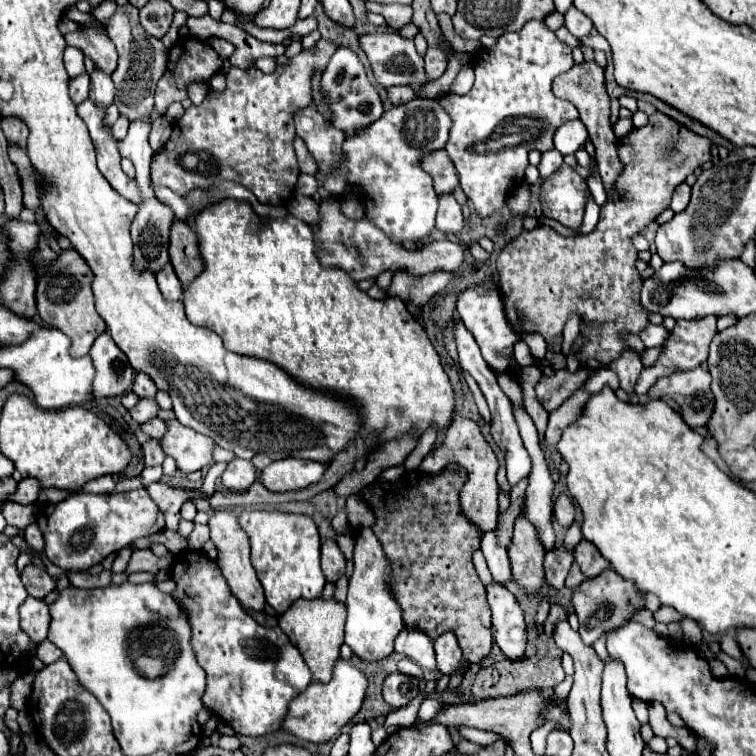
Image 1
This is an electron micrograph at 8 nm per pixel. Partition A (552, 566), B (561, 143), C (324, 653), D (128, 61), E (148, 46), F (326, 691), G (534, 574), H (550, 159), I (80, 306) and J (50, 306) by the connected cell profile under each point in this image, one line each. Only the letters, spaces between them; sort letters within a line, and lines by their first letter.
A
B
C
D E
F
G
H
I J

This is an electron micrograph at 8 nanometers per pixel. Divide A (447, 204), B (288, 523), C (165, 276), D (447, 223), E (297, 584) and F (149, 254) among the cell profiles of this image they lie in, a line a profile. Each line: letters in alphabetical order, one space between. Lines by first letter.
A D
B E
C
F

